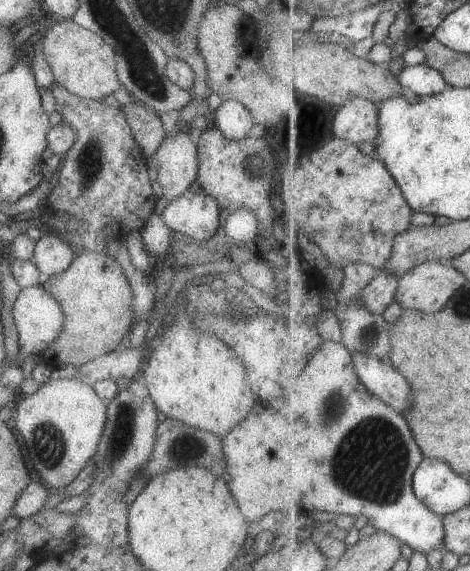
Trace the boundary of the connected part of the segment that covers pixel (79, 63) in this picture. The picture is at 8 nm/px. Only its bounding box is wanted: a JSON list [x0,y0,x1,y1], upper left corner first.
[41,19,122,100]

